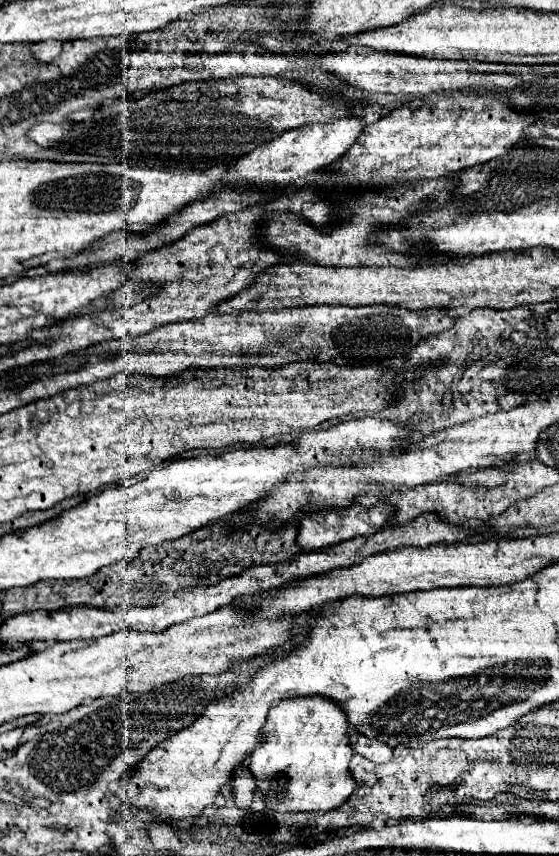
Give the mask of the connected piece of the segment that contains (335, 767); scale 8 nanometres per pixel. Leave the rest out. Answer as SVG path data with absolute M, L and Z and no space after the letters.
M323 697L285 699L277 707L271 707L263 729L265 743L247 761L257 781L257 791L269 809L279 813L325 813L337 809L353 795L355 781L349 773L353 751L349 747L347 725L343 709Z

